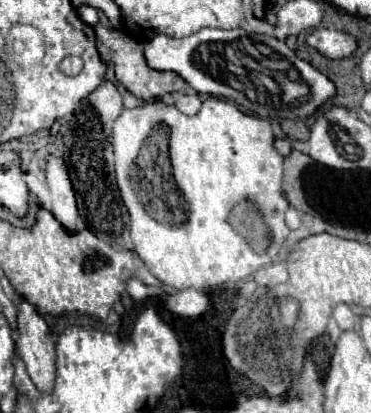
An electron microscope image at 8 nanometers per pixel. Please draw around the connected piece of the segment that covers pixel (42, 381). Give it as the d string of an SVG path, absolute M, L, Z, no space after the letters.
M19 299L17 305L19 341L17 355L27 367L27 373L41 393L51 393L55 387L55 335L33 305Z

